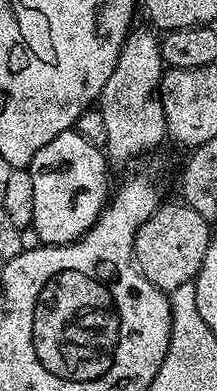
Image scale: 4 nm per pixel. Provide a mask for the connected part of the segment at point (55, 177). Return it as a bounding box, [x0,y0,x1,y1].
[27,130,110,245]

